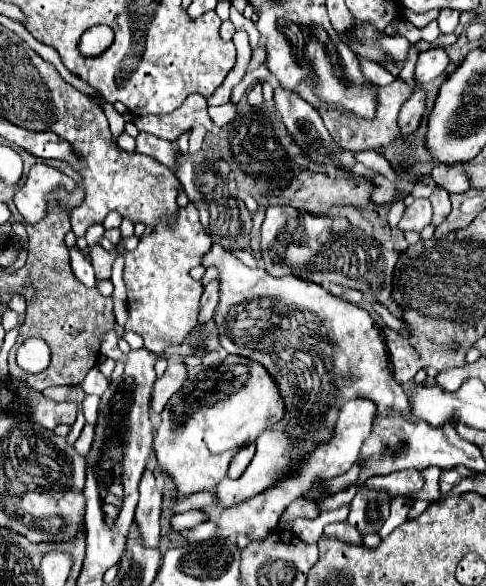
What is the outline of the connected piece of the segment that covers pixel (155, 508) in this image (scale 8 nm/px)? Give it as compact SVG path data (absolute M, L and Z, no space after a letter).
M145 470L139 484L139 492L141 492L141 498L135 510L135 520L139 524L141 534L147 540L147 546L157 548L159 546L159 514L161 514L163 496L155 486L155 476L151 470Z

